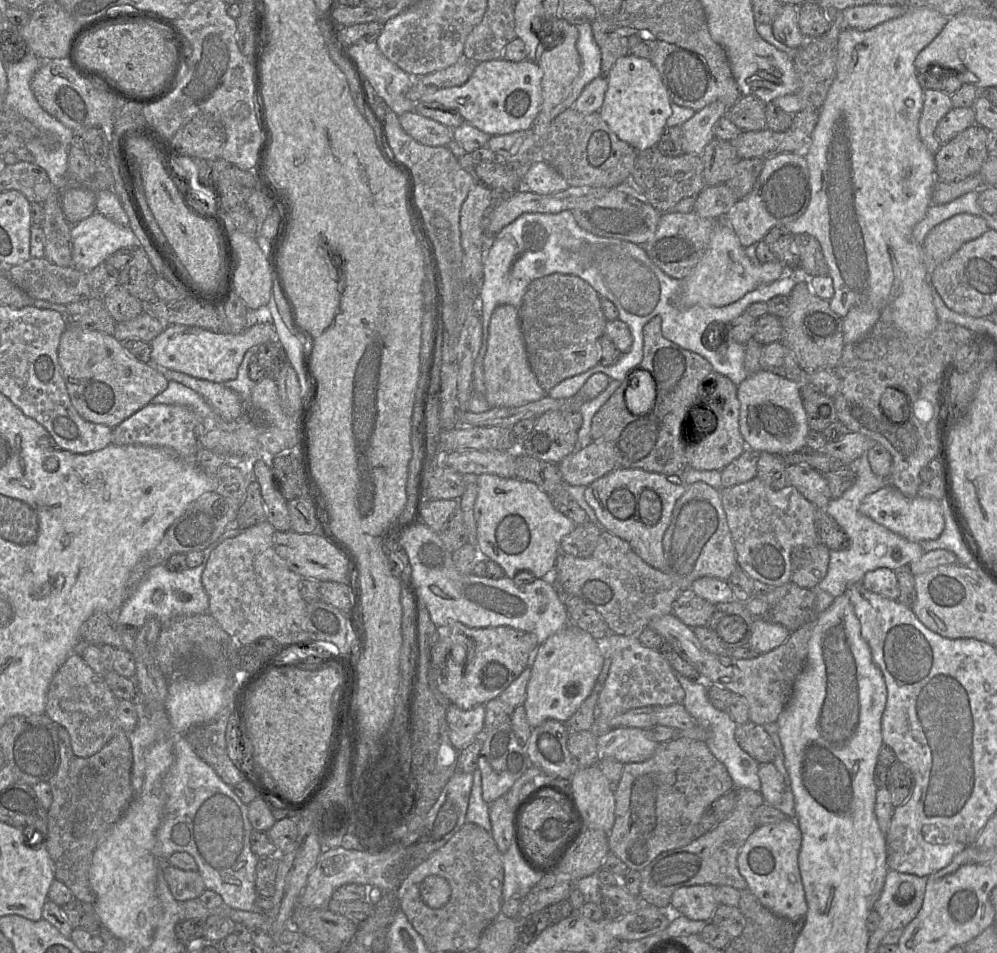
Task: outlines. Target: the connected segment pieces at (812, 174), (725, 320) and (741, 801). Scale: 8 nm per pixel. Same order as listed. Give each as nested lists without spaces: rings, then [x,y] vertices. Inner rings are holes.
[[[911,6],[908,7],[904,14],[897,18],[890,19],[886,22],[883,22],[873,28],[867,29],[867,30],[857,30],[850,27],[844,27],[844,29],[840,32],[838,36],[838,50],[837,50],[837,64],[836,64],[836,70],[835,70],[835,77],[833,79],[833,82],[828,90],[827,96],[825,98],[825,101],[818,111],[818,121],[817,124],[813,130],[813,133],[811,134],[809,138],[808,145],[806,149],[803,151],[808,170],[809,170],[809,183],[810,183],[810,200],[807,207],[807,210],[805,213],[799,217],[796,221],[786,224],[783,227],[780,227],[780,229],[785,229],[791,234],[807,234],[812,237],[814,237],[820,244],[823,255],[825,257],[826,263],[828,265],[829,273],[828,276],[830,276],[833,280],[833,287],[834,287],[834,294],[833,297],[829,300],[829,306],[830,309],[841,319],[843,319],[849,311],[854,307],[872,307],[874,309],[877,309],[882,313],[884,310],[890,310],[890,317],[891,322],[894,324],[895,328],[901,332],[903,335],[908,337],[909,339],[924,339],[926,338],[938,325],[939,321],[936,315],[935,306],[933,304],[933,298],[932,298],[932,286],[930,284],[930,277],[928,276],[928,271],[925,266],[924,262],[924,254],[923,254],[923,246],[919,245],[913,236],[913,229],[916,227],[916,225],[925,217],[927,209],[932,204],[931,202],[931,196],[933,194],[934,188],[936,183],[938,182],[936,180],[935,176],[935,161],[934,156],[929,152],[929,150],[925,147],[925,145],[922,143],[919,132],[918,132],[918,123],[921,116],[921,112],[923,109],[923,93],[924,89],[921,87],[917,80],[917,69],[915,67],[915,59],[919,52],[923,50],[927,45],[929,45],[934,38],[941,32],[943,27],[946,25],[949,17],[944,16],[940,14],[939,12],[930,9],[925,6]]]
[[[564,210],[559,213],[523,213],[492,237],[489,249],[486,251],[483,259],[483,285],[479,296],[479,302],[477,303],[477,313],[481,315],[483,320],[482,339],[479,353],[474,362],[473,387],[471,397],[467,405],[467,411],[477,414],[485,412],[491,408],[485,396],[483,361],[487,350],[490,319],[494,309],[504,304],[512,305],[519,309],[528,285],[535,279],[554,273],[577,276],[586,281],[599,294],[600,297],[606,298],[613,302],[619,312],[618,319],[623,321],[628,326],[632,335],[632,346],[630,351],[622,354],[616,364],[607,367],[598,364],[582,374],[578,374],[563,380],[553,387],[548,393],[546,393],[547,396],[553,399],[569,398],[575,395],[582,388],[585,382],[595,373],[606,374],[611,379],[608,387],[603,392],[601,392],[597,397],[581,404],[579,411],[582,417],[582,426],[577,431],[578,441],[577,448],[575,448],[575,450],[579,450],[592,442],[590,433],[593,416],[611,397],[615,388],[618,385],[620,386],[620,383],[618,382],[622,382],[627,374],[635,369],[642,361],[643,327],[652,318],[659,317],[661,319],[661,332],[666,339],[684,349],[701,355],[712,365],[714,372],[728,377],[736,386],[738,386],[741,382],[749,377],[749,373],[744,365],[745,347],[744,345],[725,337],[726,326],[732,320],[744,313],[752,303],[767,303],[771,298],[779,295],[789,296],[797,282],[801,278],[804,278],[800,273],[788,271],[780,279],[771,284],[757,287],[732,304],[722,307],[692,306],[690,308],[679,308],[676,306],[676,300],[681,294],[683,280],[675,279],[665,274],[649,259],[642,246],[615,238],[596,236],[584,230],[576,223],[570,210]],[[713,316],[721,317],[721,323],[713,323],[716,324],[713,327],[719,326],[717,331],[720,330],[720,326],[723,326],[724,339],[722,340],[721,344],[719,341],[717,344],[715,344],[713,341],[710,341],[712,340],[712,334],[708,333],[708,331],[705,335],[705,332],[696,332],[696,330],[688,330],[689,328],[677,327],[678,320],[688,321],[695,318],[709,318]]]
[[[734,788],[736,803],[731,813],[711,831],[689,845],[666,851],[641,871],[639,897],[644,905],[670,909],[673,893],[686,886],[731,886],[742,891],[748,884],[738,869],[737,858],[748,837],[755,831],[755,811],[765,803],[761,793],[747,788]]]

